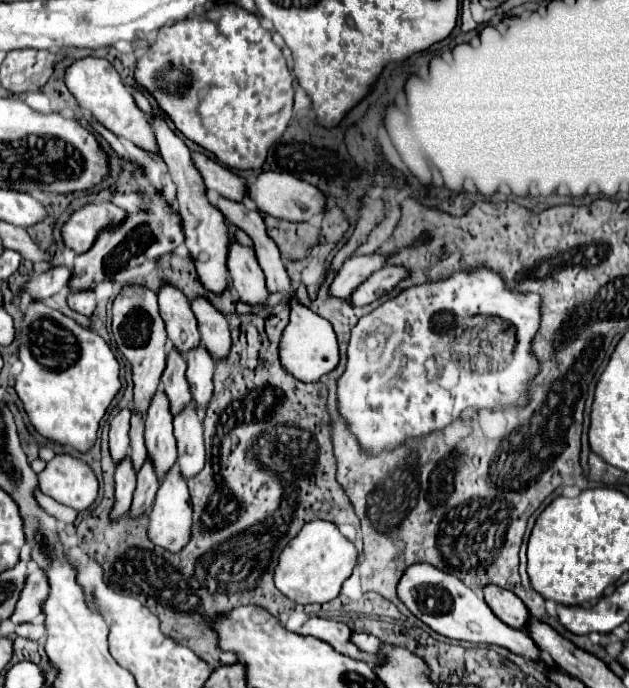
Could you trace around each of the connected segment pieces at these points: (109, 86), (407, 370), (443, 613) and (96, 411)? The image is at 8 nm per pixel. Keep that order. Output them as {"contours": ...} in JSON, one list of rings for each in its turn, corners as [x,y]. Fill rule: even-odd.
{"contours":[[[[91,56],[77,60],[75,64],[71,64],[67,68],[65,84],[73,92],[73,96],[77,98],[79,106],[83,110],[91,112],[91,116],[95,116],[107,130],[133,142],[137,148],[141,148],[145,152],[159,154],[159,144],[155,140],[155,130],[151,128],[149,118],[139,110],[131,90],[123,84],[121,76],[117,74],[117,70],[107,60],[91,58]]],[[[475,268],[473,272],[455,272],[443,282],[427,282],[403,290],[375,312],[363,316],[351,332],[349,362],[339,380],[343,416],[361,446],[369,454],[379,454],[381,450],[393,450],[411,436],[443,430],[443,426],[459,420],[467,408],[497,410],[527,404],[529,382],[539,370],[537,358],[531,354],[531,340],[539,330],[539,306],[541,298],[537,294],[507,290],[499,274],[487,268]],[[465,316],[477,318],[471,318],[471,322],[463,326],[463,334],[455,338],[459,328],[455,318]],[[505,322],[513,324],[515,330]],[[513,348],[515,364],[509,364],[507,360]],[[473,352],[485,354],[485,364],[463,360],[465,354],[471,356]],[[491,364],[503,366],[491,370]],[[361,404],[367,410],[363,410]],[[391,422],[403,428],[399,436],[393,434],[399,430],[393,430]]],[[[419,562],[413,566],[407,566],[403,570],[403,576],[399,578],[397,584],[397,596],[399,600],[409,608],[409,612],[419,618],[423,624],[427,624],[431,630],[445,638],[455,638],[455,640],[467,640],[467,642],[483,642],[483,644],[497,644],[505,646],[515,654],[523,654],[527,660],[529,658],[543,658],[543,662],[549,662],[535,644],[531,644],[531,638],[523,630],[511,628],[505,622],[501,622],[483,596],[467,588],[459,578],[455,578],[449,572],[443,572],[427,562]]],[[[31,302],[21,324],[19,360],[23,362],[23,370],[17,376],[15,390],[25,404],[25,412],[29,414],[31,424],[37,428],[39,434],[51,438],[53,442],[71,446],[77,452],[87,452],[95,444],[95,434],[99,430],[101,418],[121,390],[119,362],[107,342],[93,330],[79,326],[73,318],[63,316],[43,302]]]]}

